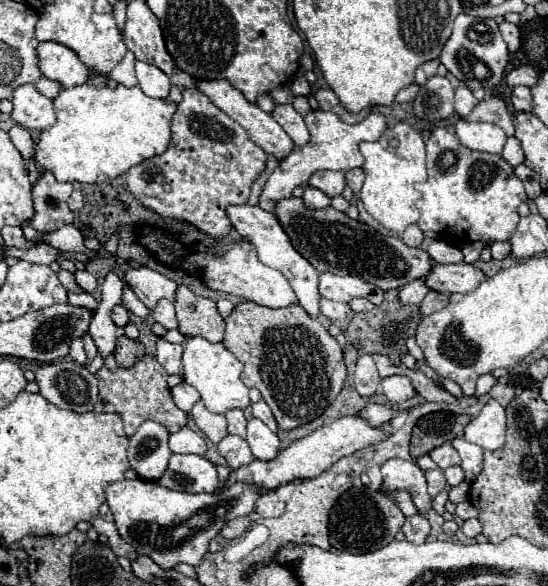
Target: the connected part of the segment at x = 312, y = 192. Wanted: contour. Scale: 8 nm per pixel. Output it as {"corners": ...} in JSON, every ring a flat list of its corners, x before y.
{"corners":[[305,186,303,200,309,208,327,208,331,204,331,198,327,194,323,194,319,188,313,188,313,186]]}

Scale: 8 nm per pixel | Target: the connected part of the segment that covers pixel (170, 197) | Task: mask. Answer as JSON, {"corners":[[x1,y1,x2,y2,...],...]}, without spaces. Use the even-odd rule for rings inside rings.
{"corners":[[197,88,183,90,183,100,177,106,171,130,173,136,167,152,129,168,127,186,143,206,159,216,187,220,221,242,231,230,225,206,247,202,255,178,265,168,267,154,251,142,241,124,213,106]]}

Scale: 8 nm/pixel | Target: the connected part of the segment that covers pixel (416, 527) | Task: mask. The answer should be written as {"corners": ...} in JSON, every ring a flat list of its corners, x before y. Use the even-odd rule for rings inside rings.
{"corners":[[421,514,417,516,409,516,403,524,403,534,409,542,413,544,423,544,427,538,429,538,429,532,431,532,431,526,429,526,429,520]]}

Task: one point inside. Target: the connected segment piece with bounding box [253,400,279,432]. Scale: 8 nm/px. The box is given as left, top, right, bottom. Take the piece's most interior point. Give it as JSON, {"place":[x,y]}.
{"place":[260,410]}

